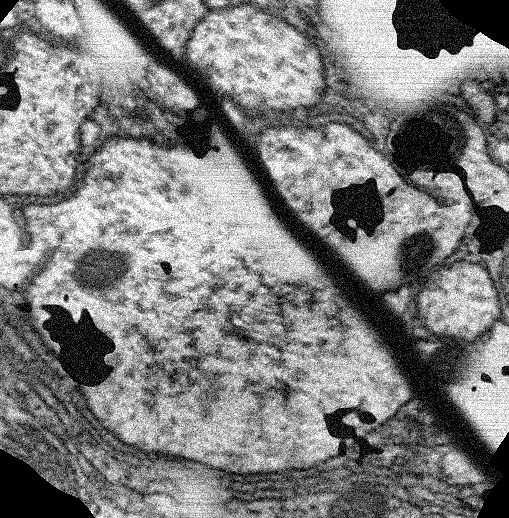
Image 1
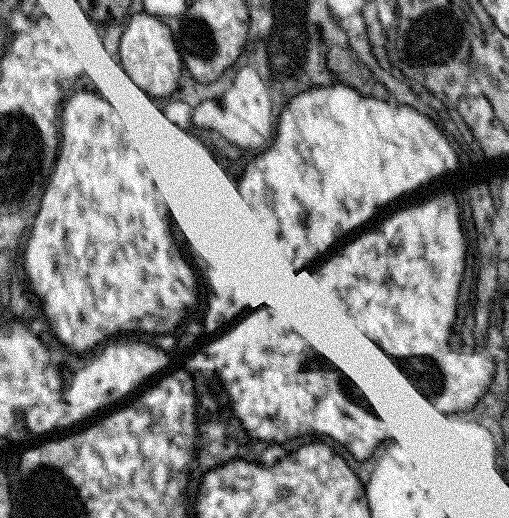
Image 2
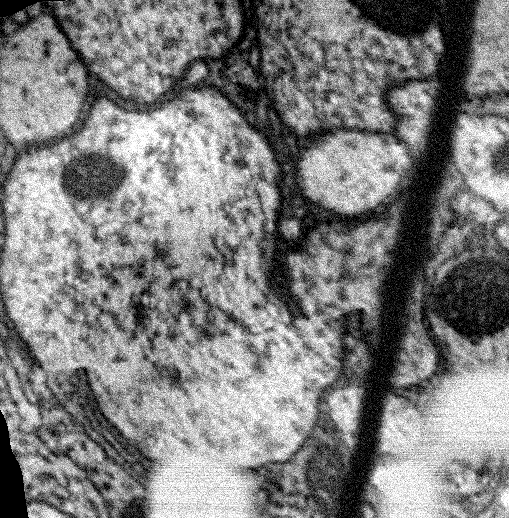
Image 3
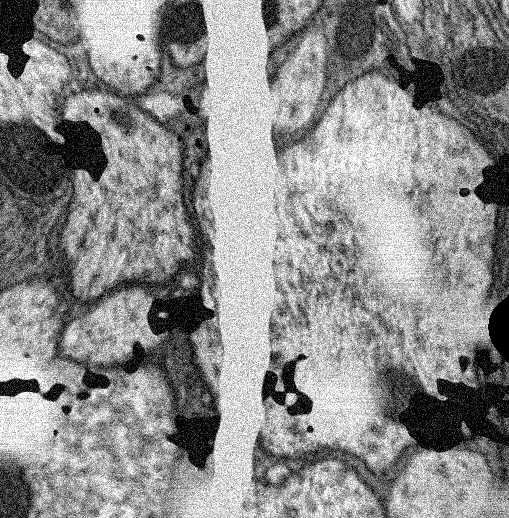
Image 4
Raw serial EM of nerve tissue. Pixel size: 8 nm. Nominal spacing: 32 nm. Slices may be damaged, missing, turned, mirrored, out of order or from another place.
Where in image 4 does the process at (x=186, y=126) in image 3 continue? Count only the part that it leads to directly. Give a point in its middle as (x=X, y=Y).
(x=378, y=287)

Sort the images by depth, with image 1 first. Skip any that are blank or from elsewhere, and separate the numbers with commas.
1, 3, 4, 2

